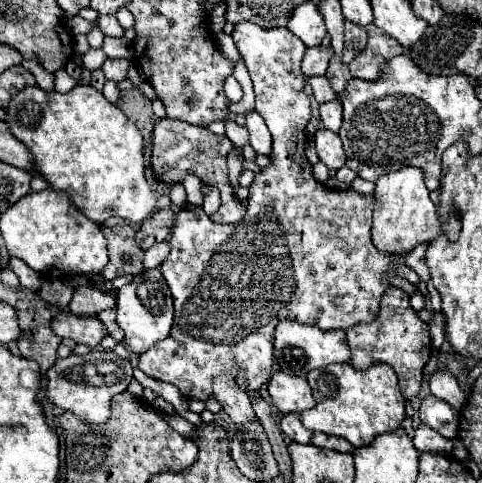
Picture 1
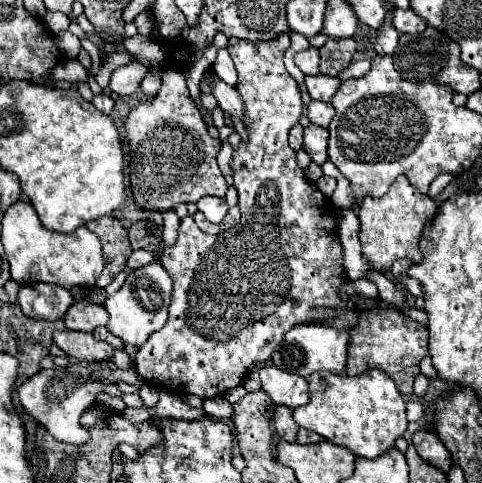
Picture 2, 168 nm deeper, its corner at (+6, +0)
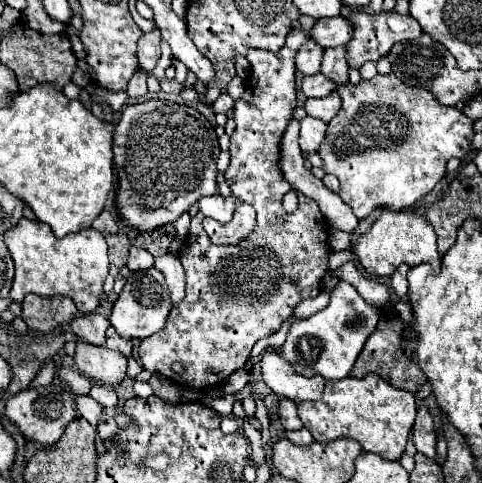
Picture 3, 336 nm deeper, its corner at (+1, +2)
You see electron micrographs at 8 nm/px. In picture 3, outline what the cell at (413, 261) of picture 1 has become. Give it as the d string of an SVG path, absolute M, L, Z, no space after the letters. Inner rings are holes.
M399 265L399 267L397 267L397 271L395 271L395 273L393 273L393 277L391 277L391 287L393 287L393 291L395 291L401 299L405 299L405 297L407 297L407 293L409 293L407 271L409 271L409 267L407 267L407 265Z

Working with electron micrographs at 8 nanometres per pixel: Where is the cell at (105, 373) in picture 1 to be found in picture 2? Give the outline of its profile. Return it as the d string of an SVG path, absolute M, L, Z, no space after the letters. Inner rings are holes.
M108 361L108 363L72 363L64 369L38 371L34 377L30 377L28 381L24 381L18 387L18 401L24 407L24 411L40 427L48 429L48 433L54 439L60 439L62 443L82 445L88 441L88 431L84 431L80 427L80 415L84 413L84 409L88 409L96 401L96 395L100 395L106 385L118 383L118 381L136 383L138 387L142 385L142 379L134 369L122 371L114 365L114 361ZM90 377L96 377L96 381L92 381Z

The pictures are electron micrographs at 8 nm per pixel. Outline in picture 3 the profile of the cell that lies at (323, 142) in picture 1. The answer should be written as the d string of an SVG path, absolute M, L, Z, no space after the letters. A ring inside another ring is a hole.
M305 117L299 121L301 123L301 133L299 133L299 145L305 153L317 153L321 141L325 139L327 125L323 121L317 121L315 117Z

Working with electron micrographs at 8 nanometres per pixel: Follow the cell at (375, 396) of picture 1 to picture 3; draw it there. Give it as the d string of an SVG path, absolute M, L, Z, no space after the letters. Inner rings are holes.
M367 375L363 379L345 377L341 381L327 381L323 397L319 401L299 403L299 417L301 417L303 425L313 433L315 441L333 441L339 437L351 437L351 439L359 441L365 451L377 453L389 461L401 459L405 445L407 445L407 439L409 439L409 431L415 421L415 413L417 413L415 395L389 385L389 381L385 383L383 377L377 377L377 375Z

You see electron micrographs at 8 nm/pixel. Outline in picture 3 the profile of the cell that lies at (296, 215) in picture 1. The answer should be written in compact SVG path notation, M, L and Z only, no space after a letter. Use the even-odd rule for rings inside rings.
M291 31L287 35L285 45L279 51L261 51L249 49L247 61L251 63L249 75L245 79L245 91L235 101L233 119L237 123L231 135L231 163L225 171L225 179L233 181L233 195L239 195L245 203L249 203L257 211L257 229L239 241L237 245L213 245L209 235L201 225L201 215L191 219L189 235L179 249L179 259L183 263L187 275L187 291L185 299L175 305L169 313L167 325L163 331L153 333L139 345L141 365L151 373L161 373L163 377L193 389L219 389L231 373L245 367L245 361L251 355L253 345L279 331L281 323L293 315L299 301L307 297L315 297L321 291L321 281L325 273L329 273L329 229L331 225L321 215L317 203L311 197L299 195L299 209L295 213L285 213L281 199L291 185L285 181L283 171L279 167L281 161L281 133L285 125L293 119L293 111L297 107L297 89L295 89L295 53L309 39L305 31ZM173 363L183 365L183 373L175 373L171 369Z

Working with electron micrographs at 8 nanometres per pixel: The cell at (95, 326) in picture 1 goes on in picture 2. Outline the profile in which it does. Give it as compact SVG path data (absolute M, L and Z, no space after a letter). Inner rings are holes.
M58 331L54 335L54 343L68 355L76 357L80 361L92 363L92 361L108 361L114 357L114 347L94 339L94 335L88 333L76 333L76 331Z

